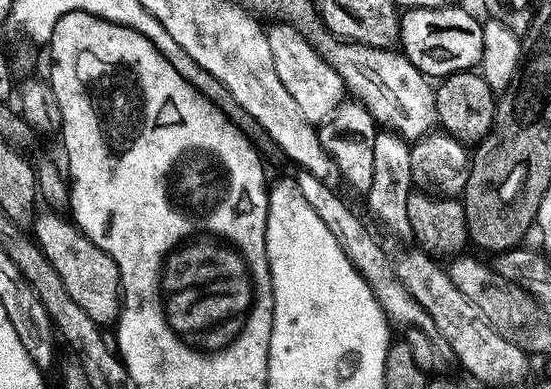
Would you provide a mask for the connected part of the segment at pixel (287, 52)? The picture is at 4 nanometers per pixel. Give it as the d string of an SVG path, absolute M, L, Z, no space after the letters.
M274 23L271 26L266 29L266 38L268 47L272 47L272 63L276 67L276 75L280 75L280 83L284 83L288 95L296 99L304 119L317 127L327 121L344 100L344 86L340 75L336 75L333 67L314 50L299 29L285 23Z

